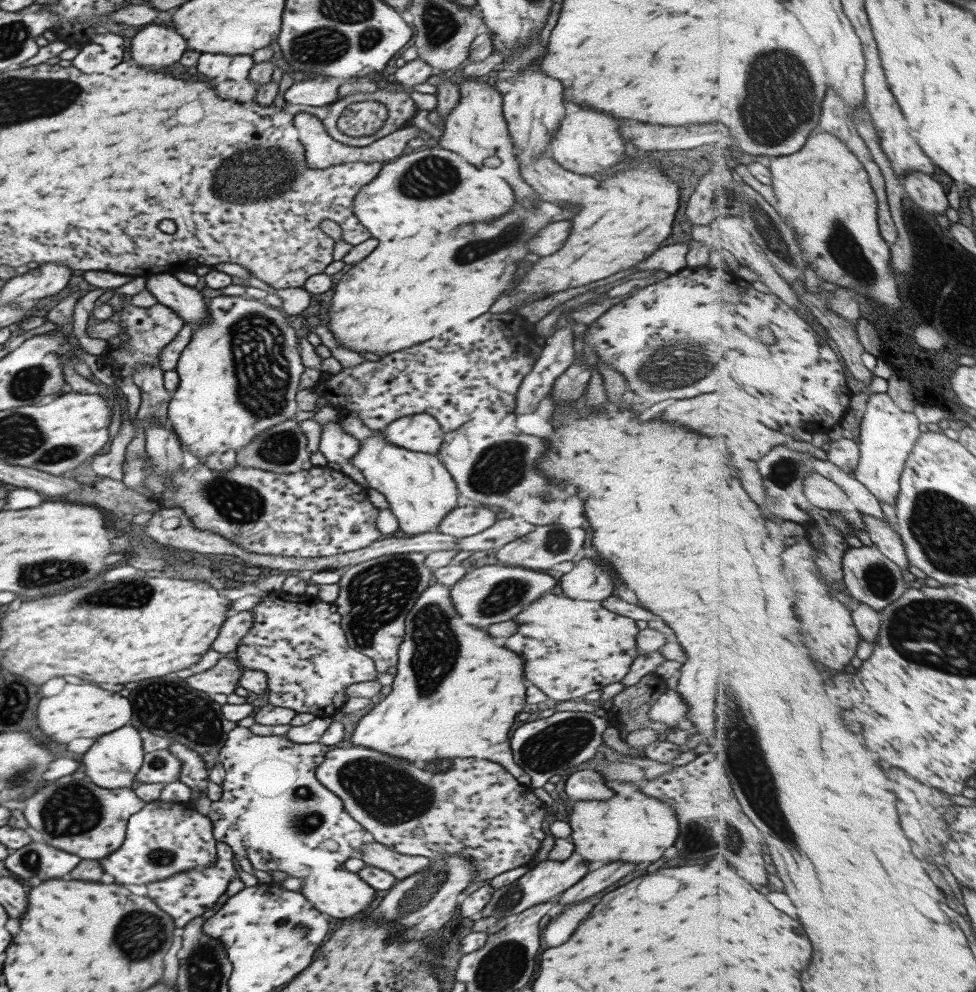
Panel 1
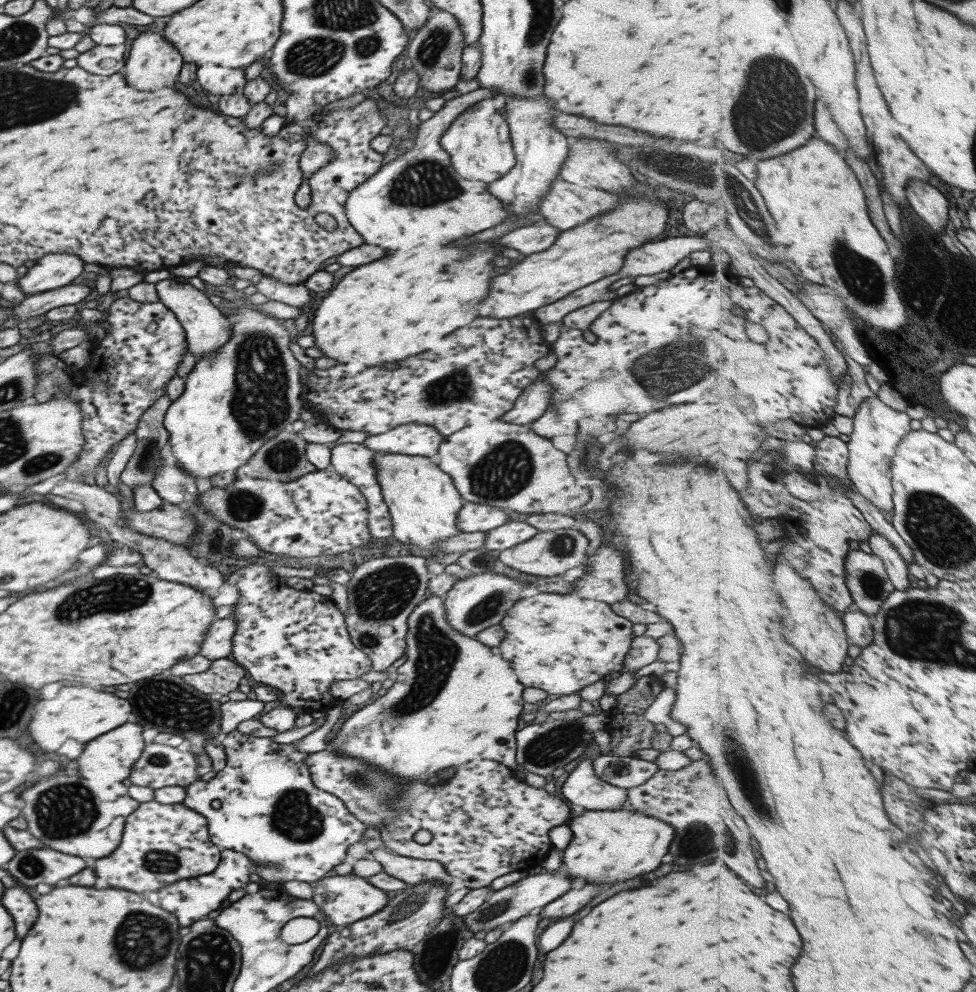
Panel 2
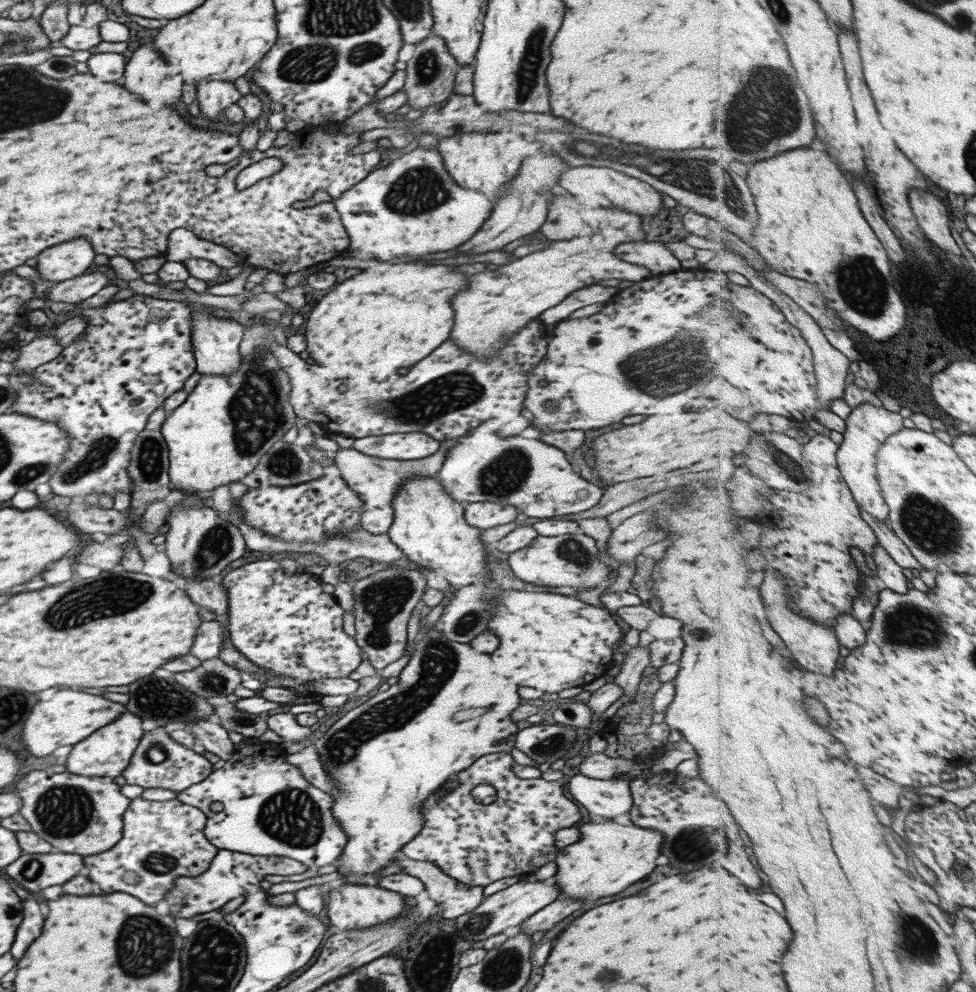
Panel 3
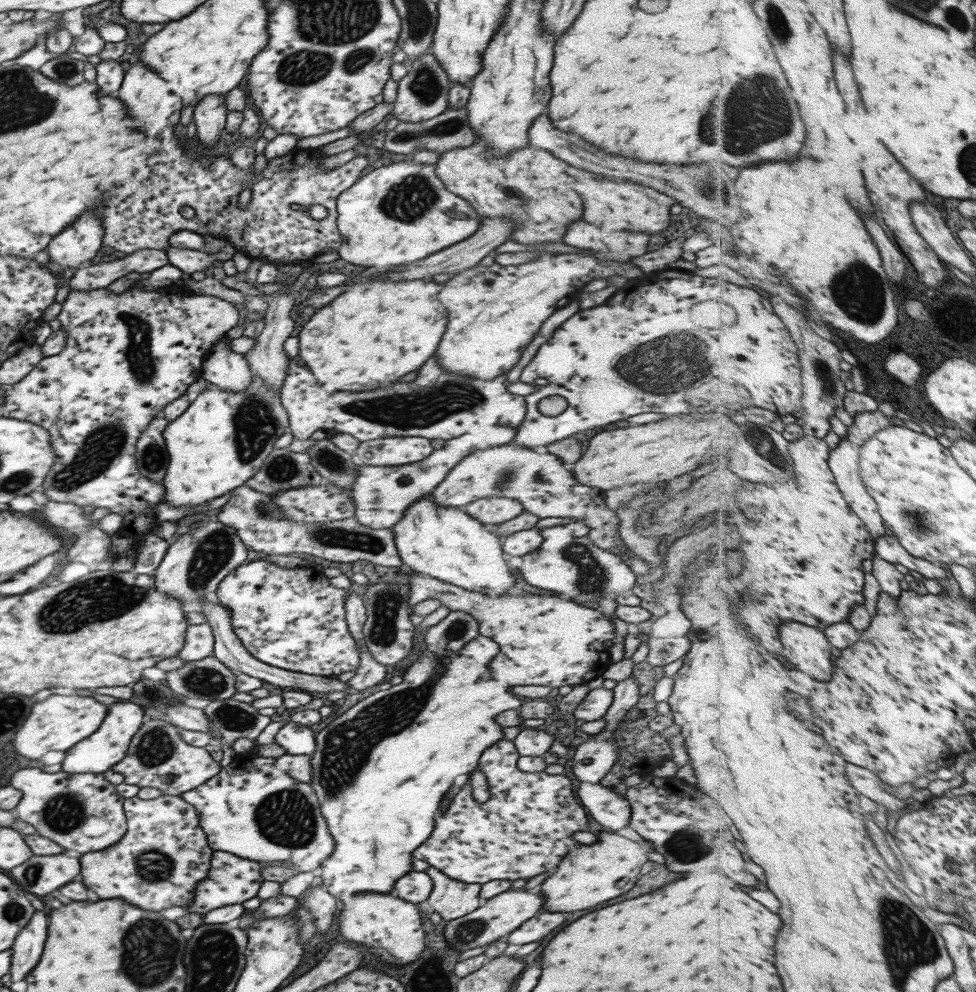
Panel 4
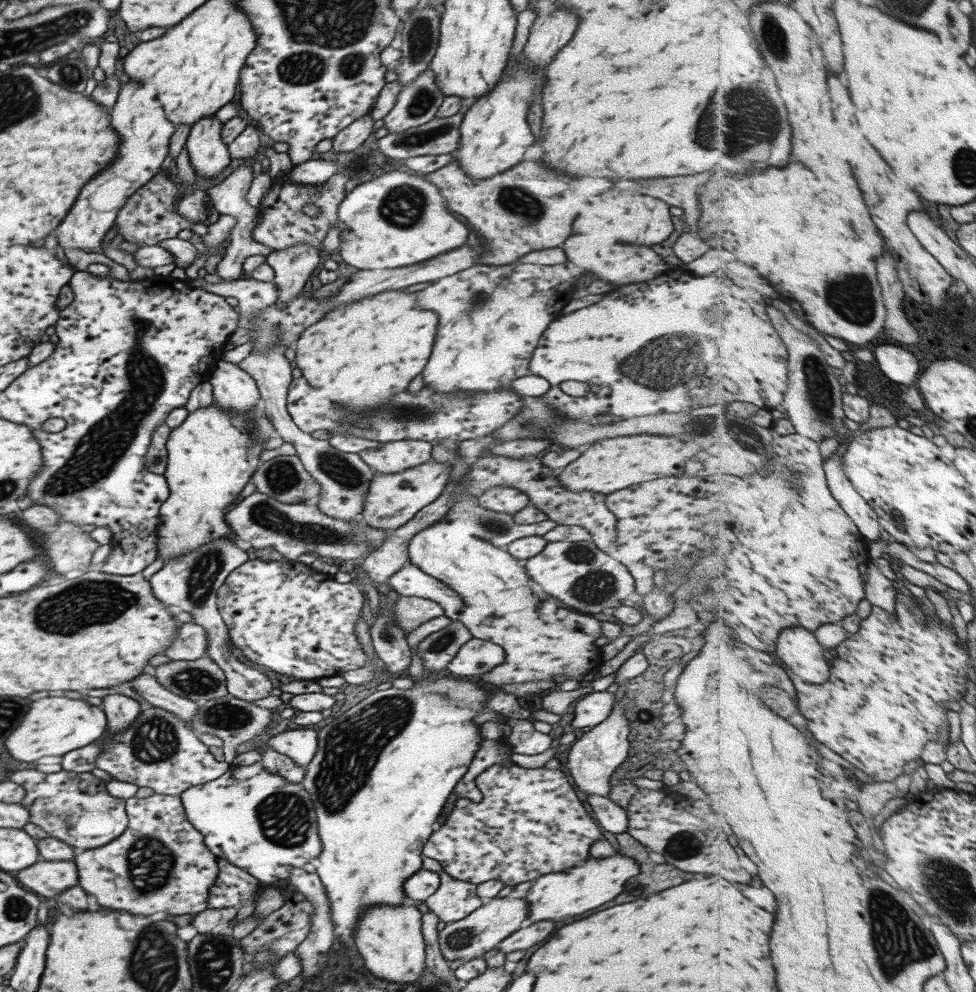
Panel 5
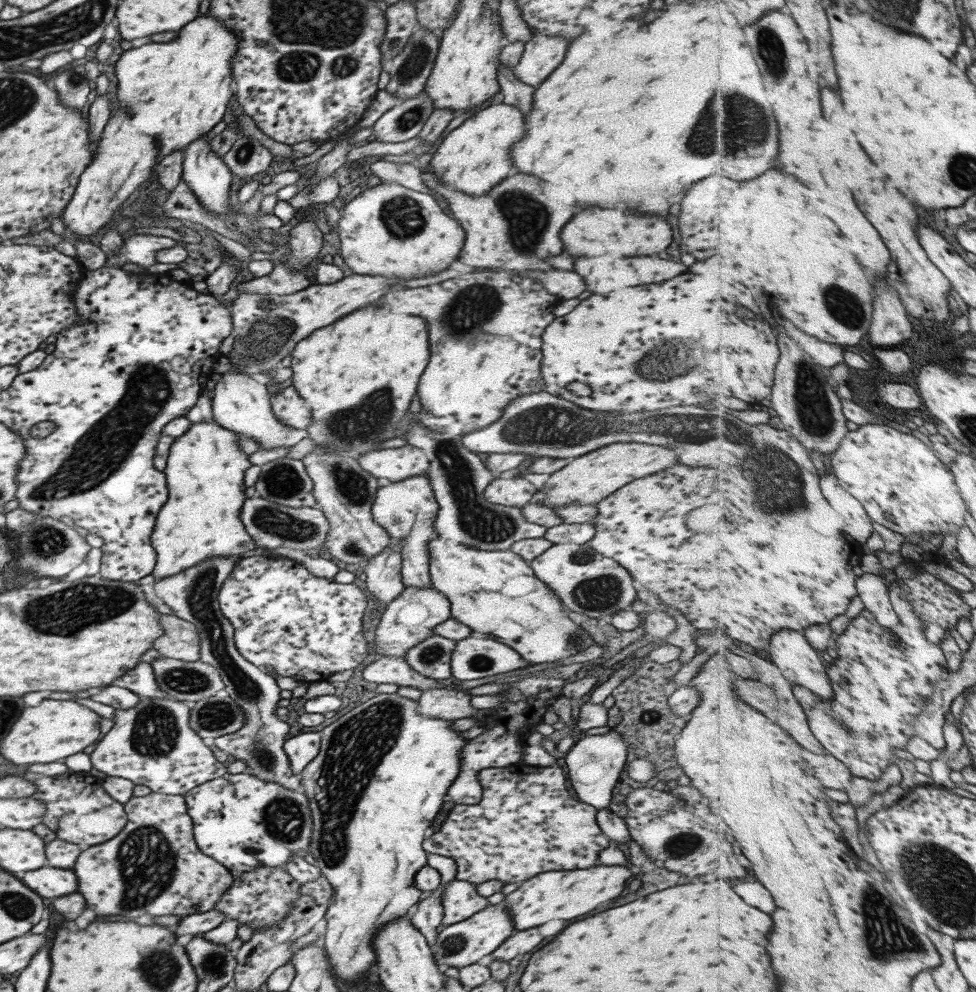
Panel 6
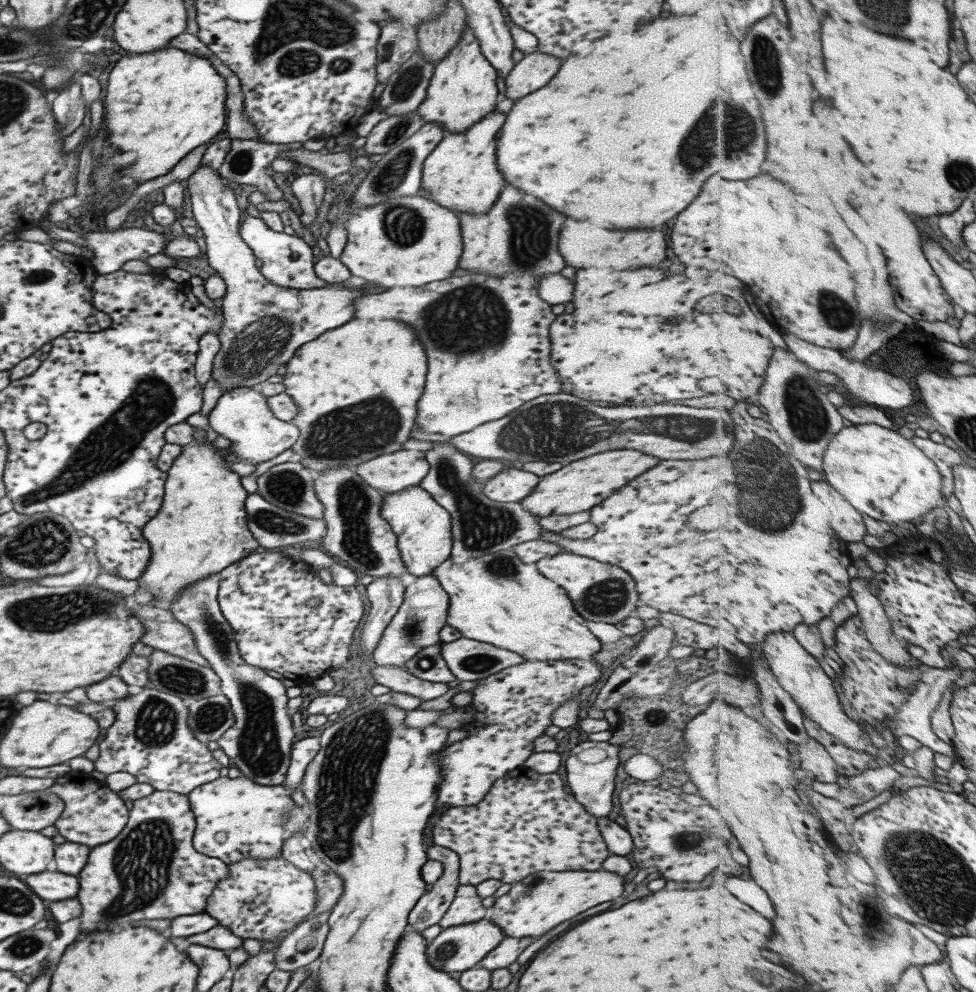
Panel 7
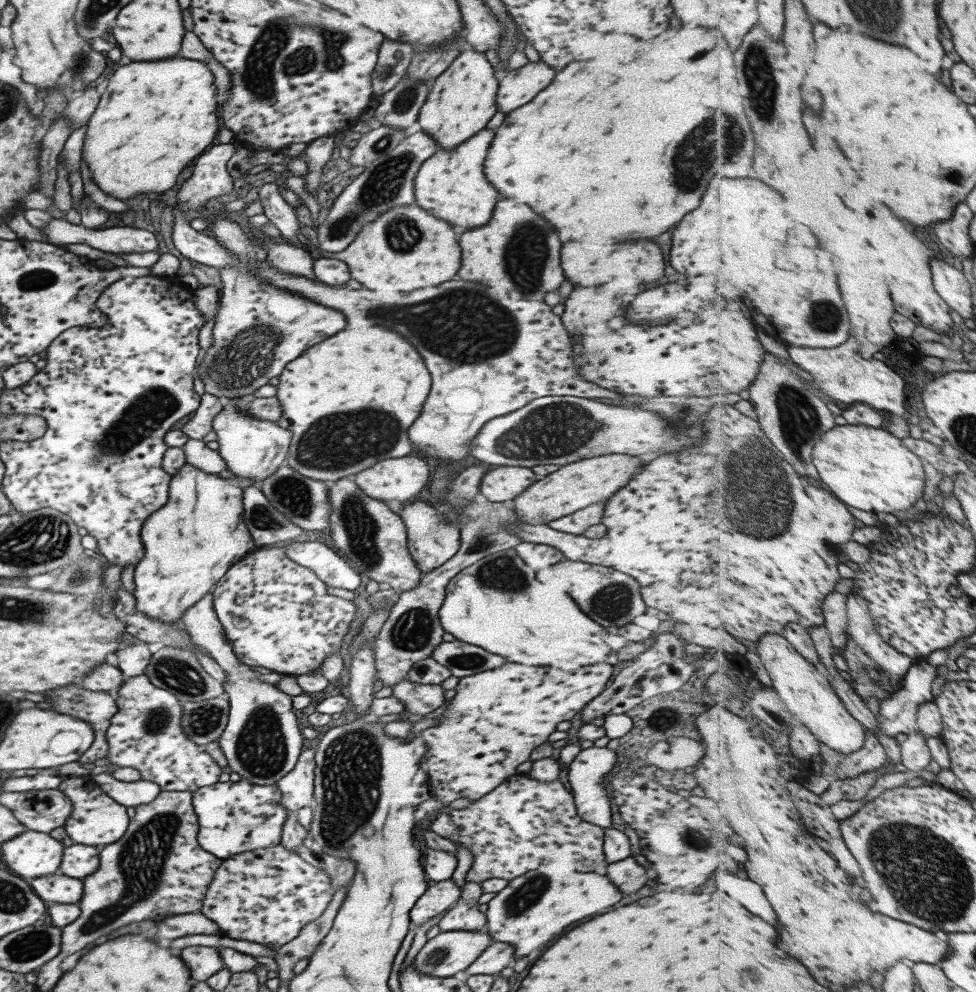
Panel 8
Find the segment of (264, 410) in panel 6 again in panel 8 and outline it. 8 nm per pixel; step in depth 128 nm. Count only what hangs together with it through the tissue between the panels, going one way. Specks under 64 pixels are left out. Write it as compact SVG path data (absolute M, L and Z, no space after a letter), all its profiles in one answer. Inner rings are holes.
M245 396L228 399L213 417L211 426L217 438L216 451L225 461L226 469L235 476L249 478L254 481L253 485L258 486L259 482L273 474L279 465L284 463L292 434L273 421L256 419L253 415L244 413L242 405L245 407L245 401L251 398Z

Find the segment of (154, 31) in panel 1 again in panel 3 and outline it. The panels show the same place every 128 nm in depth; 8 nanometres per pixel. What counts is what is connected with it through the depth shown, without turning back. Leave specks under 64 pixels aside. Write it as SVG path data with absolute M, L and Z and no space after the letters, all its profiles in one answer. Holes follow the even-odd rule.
M152 42L138 46L124 68L121 86L139 98L149 100L157 96L179 96L181 80L177 76L177 66L169 68Z

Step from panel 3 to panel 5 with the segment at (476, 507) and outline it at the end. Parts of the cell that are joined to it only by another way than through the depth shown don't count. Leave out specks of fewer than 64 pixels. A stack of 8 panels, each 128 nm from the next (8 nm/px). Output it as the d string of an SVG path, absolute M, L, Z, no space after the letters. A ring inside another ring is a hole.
M508 486L488 488L477 496L476 501L485 510L504 512L511 515L529 504L527 496L516 488L509 488Z

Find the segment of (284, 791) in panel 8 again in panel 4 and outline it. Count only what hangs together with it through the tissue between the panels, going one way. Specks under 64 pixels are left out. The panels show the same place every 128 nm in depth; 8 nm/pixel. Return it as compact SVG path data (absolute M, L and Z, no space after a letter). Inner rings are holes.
M288 721L278 728L274 736L275 744L285 750L285 757L290 755L311 755L314 751L314 735L309 727Z

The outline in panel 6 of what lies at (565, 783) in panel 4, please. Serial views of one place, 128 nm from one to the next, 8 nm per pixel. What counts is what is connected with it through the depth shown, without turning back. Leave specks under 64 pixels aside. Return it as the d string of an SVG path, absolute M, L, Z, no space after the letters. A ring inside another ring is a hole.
M523 763L483 769L478 774L482 788L480 801L474 805L453 805L439 830L423 839L426 853L452 858L456 864L456 879L471 884L500 880L504 884L525 882L542 872L571 872L595 864L597 853L608 845L608 838L596 824L596 808L571 797L563 770L556 764L548 767Z

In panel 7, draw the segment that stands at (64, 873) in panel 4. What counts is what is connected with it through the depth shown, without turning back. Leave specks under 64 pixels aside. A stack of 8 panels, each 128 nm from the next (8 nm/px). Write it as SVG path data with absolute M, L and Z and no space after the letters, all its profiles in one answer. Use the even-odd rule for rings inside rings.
M43 872L31 874L25 878L25 884L43 900L65 900L65 898L75 898L77 894L77 878L67 876L62 872Z

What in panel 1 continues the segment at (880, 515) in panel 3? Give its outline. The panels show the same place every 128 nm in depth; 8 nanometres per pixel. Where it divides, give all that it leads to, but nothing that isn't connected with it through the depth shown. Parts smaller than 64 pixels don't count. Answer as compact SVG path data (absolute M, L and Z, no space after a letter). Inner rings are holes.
M888 391L872 394L867 401L866 410L860 416L860 419L857 440L861 447L861 460L853 475L865 484L869 490L872 490L881 502L895 506L900 493L900 480L905 470L907 459L922 435L922 422L914 412L904 411L894 401L894 398Z

